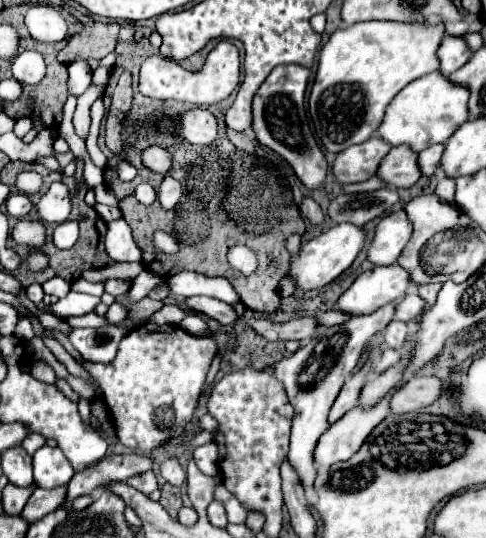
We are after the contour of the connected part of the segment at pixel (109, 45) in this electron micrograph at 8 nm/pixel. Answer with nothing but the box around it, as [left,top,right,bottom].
[58,20,120,64]

